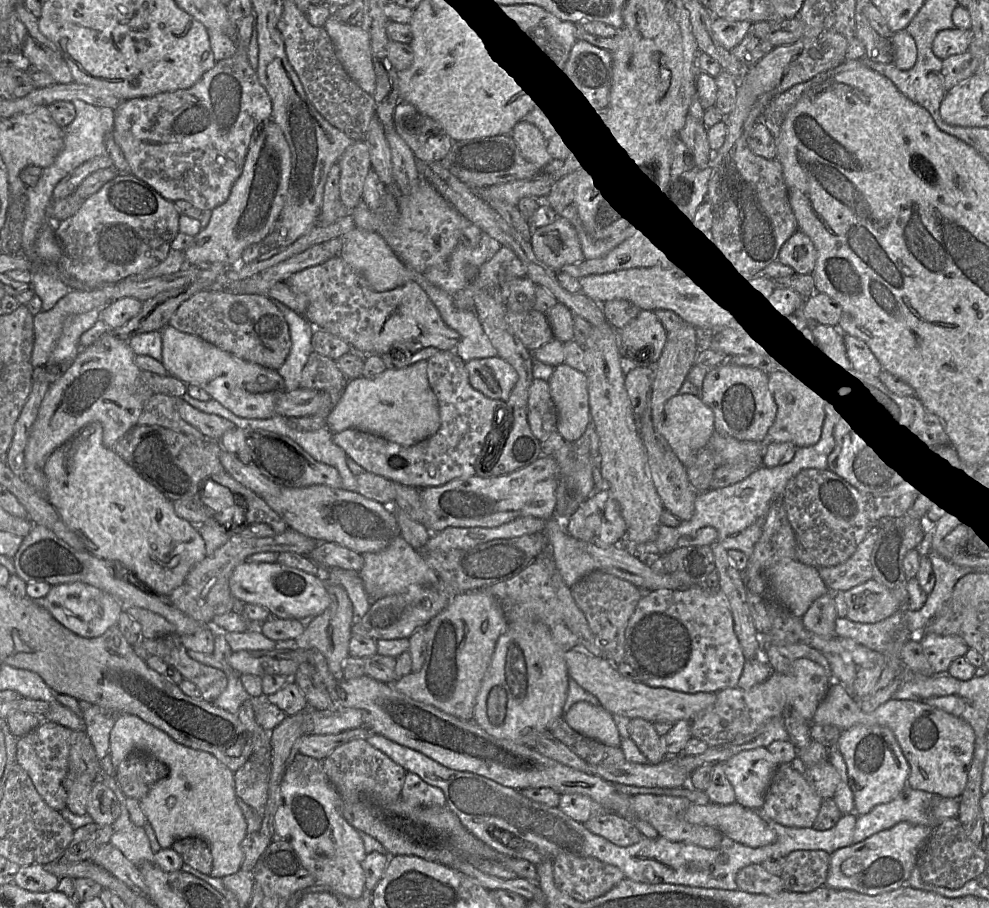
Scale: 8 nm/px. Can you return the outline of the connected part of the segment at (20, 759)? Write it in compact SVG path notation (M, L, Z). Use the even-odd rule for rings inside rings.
M43 722L17 741L17 763L27 772L43 800L61 812L67 807L68 791L63 781L68 773L70 737L73 730L55 722Z

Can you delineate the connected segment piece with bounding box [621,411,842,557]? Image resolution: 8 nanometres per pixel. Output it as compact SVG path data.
M827 411L820 440L813 446L797 448L794 458L789 463L772 468L761 466L748 477L735 484L698 493L691 519L681 521L676 527L660 524L657 536L652 541L636 544L628 540L622 540L621 545L638 556L660 556L675 549L680 537L693 533L699 528L711 526L717 530L717 542L726 550L736 549L750 556L761 536L771 503L776 498L783 496L789 480L805 469L828 469L827 458L836 445L834 430L841 424L842 420Z

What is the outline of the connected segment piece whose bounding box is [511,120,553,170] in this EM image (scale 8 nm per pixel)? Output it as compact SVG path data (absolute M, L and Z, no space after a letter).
M529 120L517 123L511 136L516 141L522 156L537 168L543 170L553 161L548 151L550 139Z

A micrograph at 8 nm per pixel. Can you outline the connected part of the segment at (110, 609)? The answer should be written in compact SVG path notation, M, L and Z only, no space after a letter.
M82 582L52 586L42 600L42 606L65 628L85 638L103 635L111 626L118 624L119 616L125 609L124 604L112 595Z

